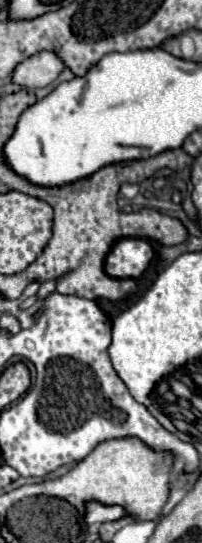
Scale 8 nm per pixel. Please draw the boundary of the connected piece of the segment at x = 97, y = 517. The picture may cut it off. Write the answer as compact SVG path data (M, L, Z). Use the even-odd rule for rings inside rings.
M91 501L91 503L86 503L84 522L87 525L92 525L95 523L105 523L105 521L117 521L125 515L125 511L121 507L103 507L101 503Z

